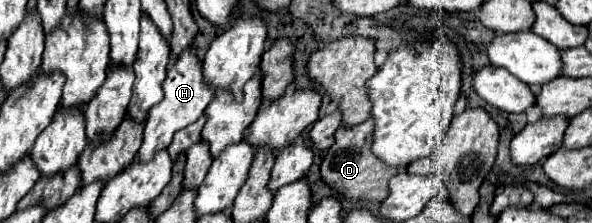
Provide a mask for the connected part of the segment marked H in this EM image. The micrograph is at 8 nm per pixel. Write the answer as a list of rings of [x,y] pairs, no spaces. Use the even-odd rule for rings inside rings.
[[[188,46],[168,68],[168,76],[162,82],[162,90],[164,90],[164,98],[150,108],[148,118],[146,118],[146,128],[144,128],[144,142],[142,148],[138,152],[138,158],[142,162],[148,162],[154,152],[168,148],[172,142],[172,136],[186,128],[188,124],[196,122],[200,114],[204,114],[204,108],[208,106],[208,102],[214,98],[214,90],[212,86],[204,80],[202,76],[202,60],[196,54],[196,48]]]

